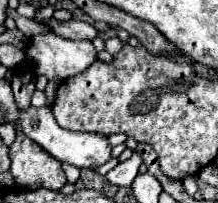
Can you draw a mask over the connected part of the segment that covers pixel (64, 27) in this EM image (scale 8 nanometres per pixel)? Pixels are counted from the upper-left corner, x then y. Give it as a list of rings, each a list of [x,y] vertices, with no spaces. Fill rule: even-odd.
[[[51,18],[47,22],[47,26],[53,28],[53,34],[69,38],[69,40],[95,40],[99,36],[99,32],[81,20],[69,20],[69,22],[57,22],[55,18]]]

